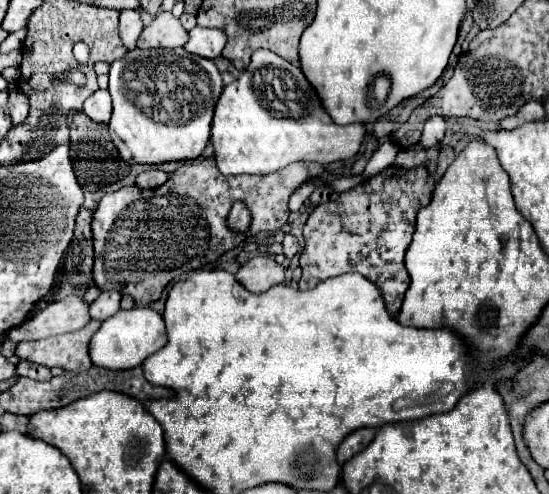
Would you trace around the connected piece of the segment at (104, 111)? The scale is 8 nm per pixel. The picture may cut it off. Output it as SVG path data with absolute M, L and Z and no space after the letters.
M97 90L93 96L87 98L83 112L93 120L93 122L109 122L111 116L111 96L109 90Z

